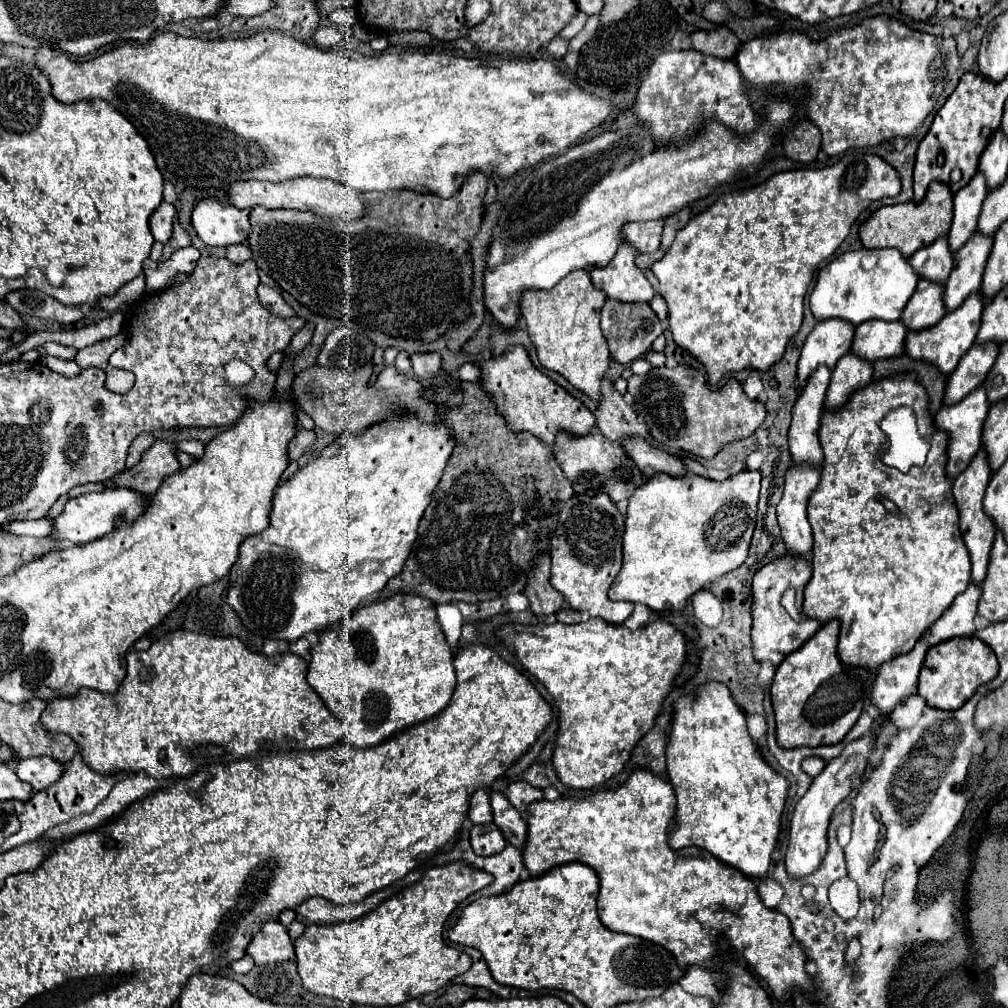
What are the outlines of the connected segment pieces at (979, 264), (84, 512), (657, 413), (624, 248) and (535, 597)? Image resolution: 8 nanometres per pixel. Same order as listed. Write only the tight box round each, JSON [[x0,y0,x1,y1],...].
[[945,232,993,310],[51,488,147,544],[629,364,767,460],[589,244,657,302],[525,554,565,616]]

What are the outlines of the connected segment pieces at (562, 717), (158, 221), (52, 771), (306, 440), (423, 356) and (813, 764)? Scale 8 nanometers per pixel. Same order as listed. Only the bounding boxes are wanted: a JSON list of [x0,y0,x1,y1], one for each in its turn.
[[501,618,687,788],[149,202,175,244],[15,756,63,792],[289,428,315,460],[411,352,441,380],[803,756,825,776]]

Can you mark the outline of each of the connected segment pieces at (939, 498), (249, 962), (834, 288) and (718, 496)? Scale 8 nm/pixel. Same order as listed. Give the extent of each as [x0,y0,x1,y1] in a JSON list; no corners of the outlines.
[[803,372,971,670],[230,955,255,974],[811,248,919,326],[609,472,761,612]]

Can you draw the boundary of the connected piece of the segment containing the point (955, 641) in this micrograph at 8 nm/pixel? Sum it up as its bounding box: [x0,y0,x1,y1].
[919,636,997,710]

